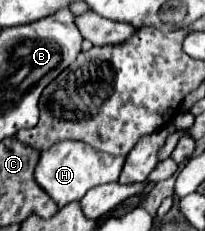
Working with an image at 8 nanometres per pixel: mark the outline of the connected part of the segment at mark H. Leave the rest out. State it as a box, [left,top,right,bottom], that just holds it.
[36,140,124,208]

